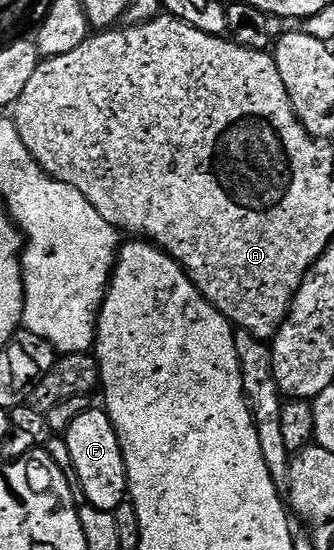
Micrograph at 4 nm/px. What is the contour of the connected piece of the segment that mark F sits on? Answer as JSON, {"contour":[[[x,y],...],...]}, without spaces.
{"contour":[[[103,409],[84,411],[63,432],[67,449],[71,449],[71,465],[75,465],[77,487],[85,494],[84,502],[95,509],[116,512],[126,502],[129,478],[119,449],[117,430]]]}

